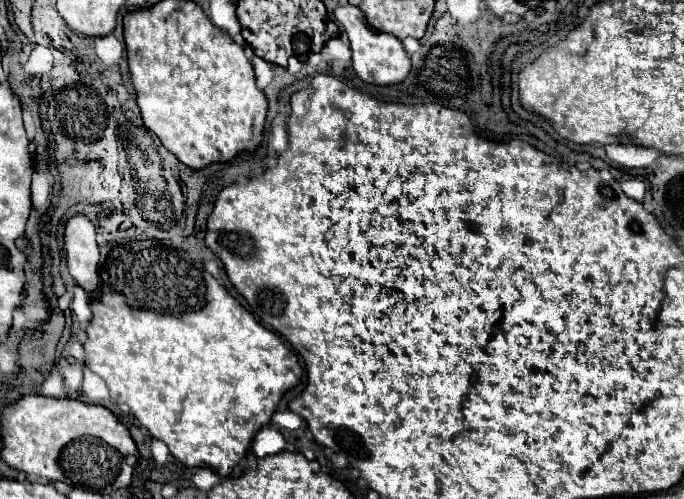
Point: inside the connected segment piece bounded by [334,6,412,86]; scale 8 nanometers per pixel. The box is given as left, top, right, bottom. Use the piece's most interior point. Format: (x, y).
(379, 59)

